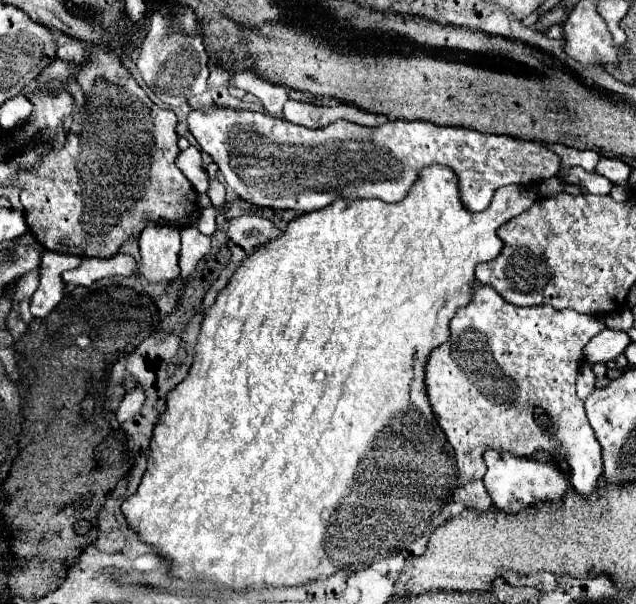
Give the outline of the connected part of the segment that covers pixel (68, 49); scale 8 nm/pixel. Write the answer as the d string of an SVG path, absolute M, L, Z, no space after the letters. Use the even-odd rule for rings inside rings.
M69 38L69 41L58 47L56 52L57 58L79 64L87 60L89 52L83 48L83 43L79 40Z

